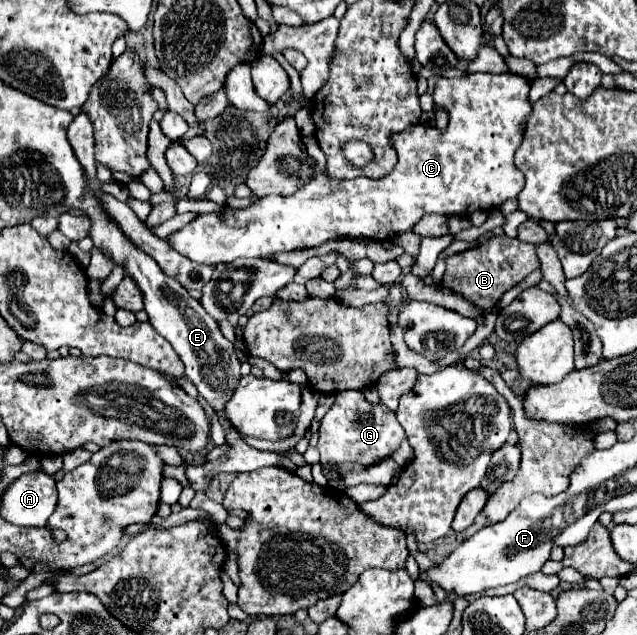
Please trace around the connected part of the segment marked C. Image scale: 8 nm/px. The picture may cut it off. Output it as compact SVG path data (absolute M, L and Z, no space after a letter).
M470 73L458 79L440 79L432 97L434 107L442 107L448 113L448 129L440 135L438 129L416 123L408 129L394 133L390 137L392 147L396 149L398 161L394 169L380 177L356 177L350 181L336 181L326 177L326 159L322 149L312 137L304 137L304 145L308 153L318 161L316 179L308 185L300 187L296 193L282 197L282 195L268 195L256 199L246 209L230 209L226 207L224 213L206 213L198 215L192 223L174 231L166 241L172 249L180 255L192 259L194 263L204 265L218 265L228 263L238 257L268 257L280 251L294 251L294 249L310 249L320 247L328 239L336 237L370 237L376 241L384 241L388 237L396 237L404 231L410 231L416 221L420 221L426 213L442 213L442 215L460 215L472 211L488 211L498 207L506 199L514 199L520 189L524 187L524 175L514 165L514 153L522 141L522 125L528 119L532 109L528 101L530 81L516 73Z

